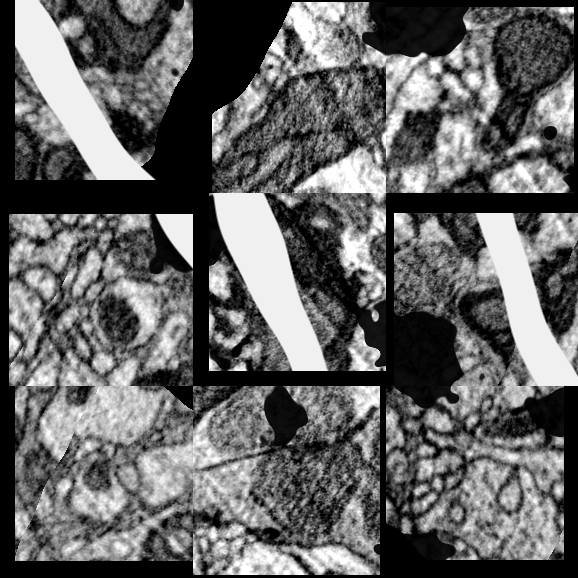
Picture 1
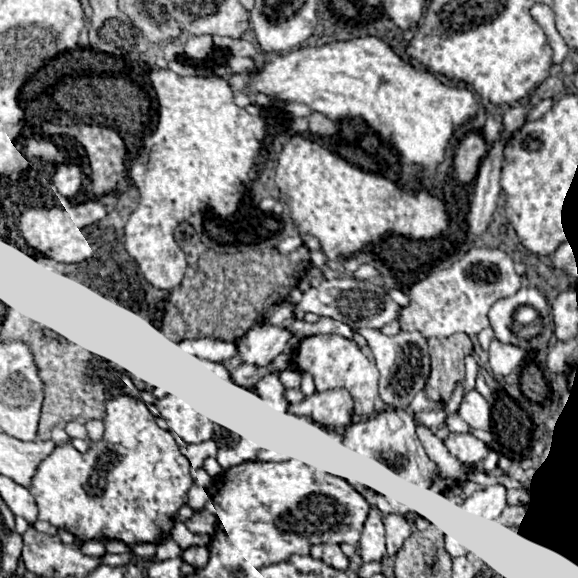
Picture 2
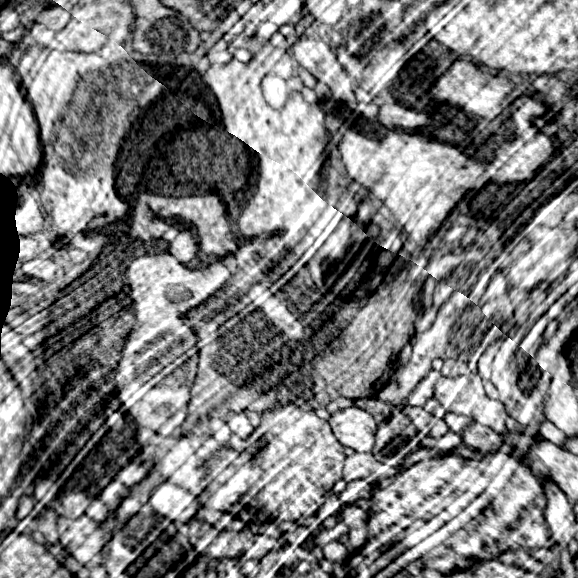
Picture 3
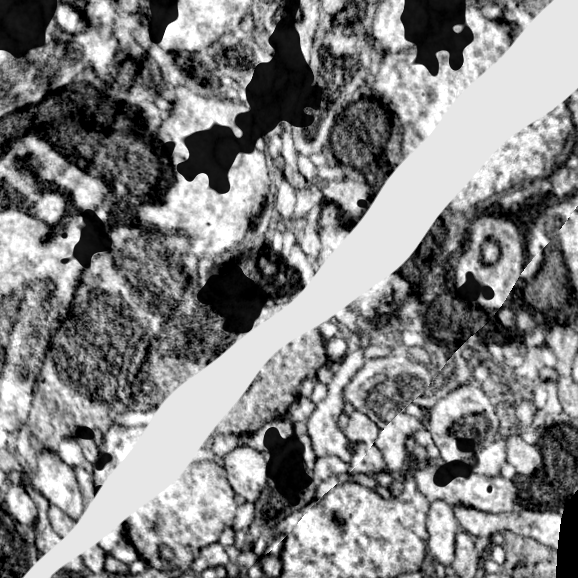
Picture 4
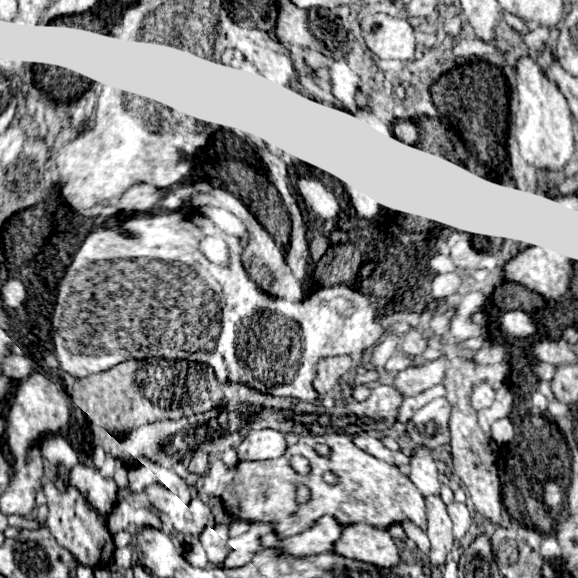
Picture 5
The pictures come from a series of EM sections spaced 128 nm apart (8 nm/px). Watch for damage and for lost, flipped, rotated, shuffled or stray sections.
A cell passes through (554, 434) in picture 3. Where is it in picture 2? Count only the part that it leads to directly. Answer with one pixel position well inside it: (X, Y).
(447, 466)

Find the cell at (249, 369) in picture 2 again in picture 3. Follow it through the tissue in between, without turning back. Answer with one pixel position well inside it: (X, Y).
(421, 418)

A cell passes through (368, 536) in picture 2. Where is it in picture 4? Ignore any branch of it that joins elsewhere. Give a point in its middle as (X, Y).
(442, 524)

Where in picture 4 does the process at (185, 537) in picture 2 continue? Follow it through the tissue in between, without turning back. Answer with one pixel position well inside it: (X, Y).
(273, 568)

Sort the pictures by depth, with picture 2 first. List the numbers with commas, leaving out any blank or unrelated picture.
2, 3, 4, 1, 5

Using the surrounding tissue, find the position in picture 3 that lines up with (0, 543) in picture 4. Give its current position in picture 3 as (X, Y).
(154, 548)

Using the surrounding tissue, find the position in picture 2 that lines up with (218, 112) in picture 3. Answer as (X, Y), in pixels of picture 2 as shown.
(159, 106)

